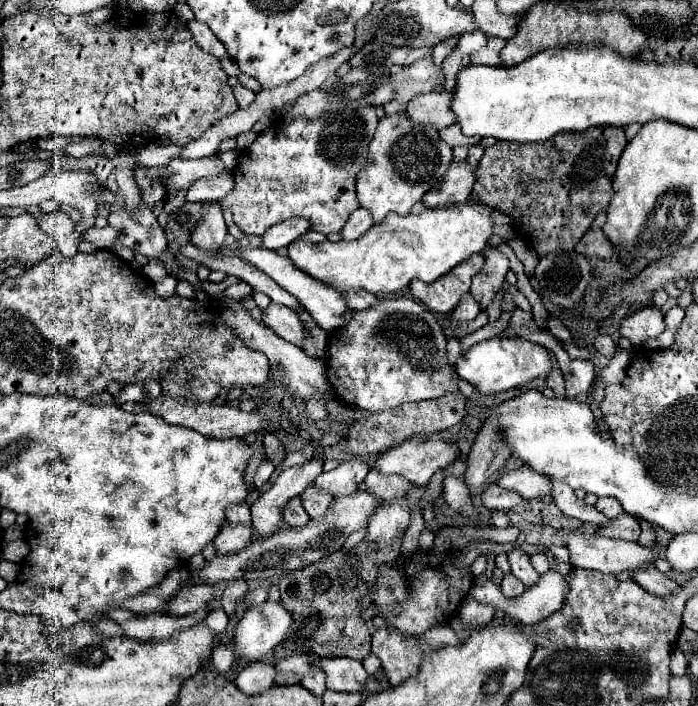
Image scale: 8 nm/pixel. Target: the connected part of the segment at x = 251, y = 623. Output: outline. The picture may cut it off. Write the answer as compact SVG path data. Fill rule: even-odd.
M279 602L249 608L235 626L235 654L247 662L261 660L265 652L283 642L289 626L291 614Z

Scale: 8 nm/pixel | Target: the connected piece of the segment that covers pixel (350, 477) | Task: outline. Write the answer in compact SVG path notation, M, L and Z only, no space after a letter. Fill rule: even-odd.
M355 458L355 460L347 460L347 462L341 462L335 470L331 472L321 472L313 486L327 494L331 494L333 498L341 498L341 496L347 496L351 492L355 492L359 488L359 484L365 480L369 472L369 466L367 462Z

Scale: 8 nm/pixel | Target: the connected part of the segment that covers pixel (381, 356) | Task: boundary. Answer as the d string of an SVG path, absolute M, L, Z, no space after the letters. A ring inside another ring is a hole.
M407 296L383 298L375 306L363 312L353 312L351 320L343 328L329 332L327 372L331 384L335 386L343 402L361 410L383 412L397 408L405 402L419 402L419 400L439 398L447 392L457 392L457 386L453 384L455 376L445 358L445 344L447 338L439 322L435 320L433 312L427 310L421 302Z

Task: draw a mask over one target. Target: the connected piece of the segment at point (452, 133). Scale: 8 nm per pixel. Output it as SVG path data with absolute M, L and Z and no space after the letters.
M451 124L449 128L443 128L439 132L439 138L443 138L443 142L447 142L451 148L455 146L473 146L473 144L479 144L479 138L471 138L471 136L465 136L459 128L459 124Z

